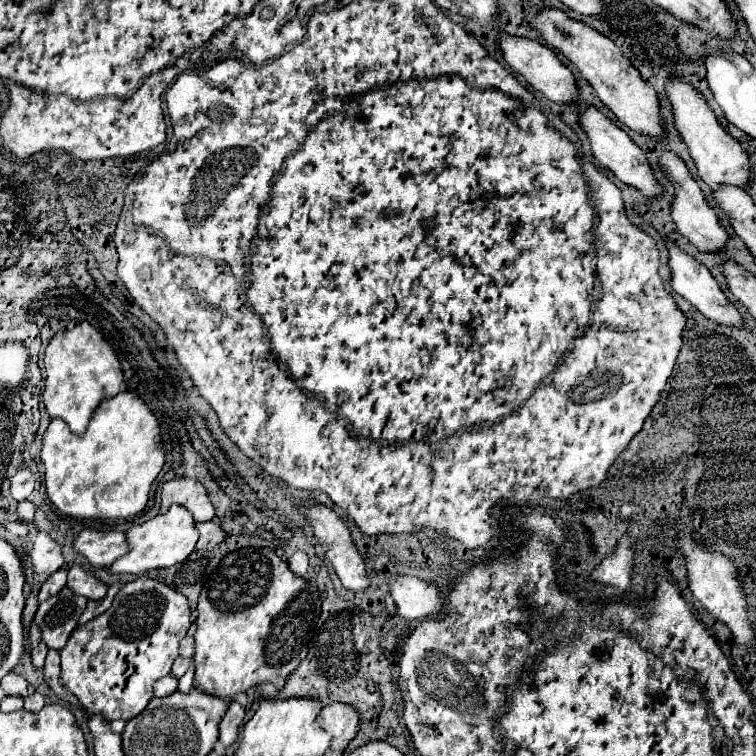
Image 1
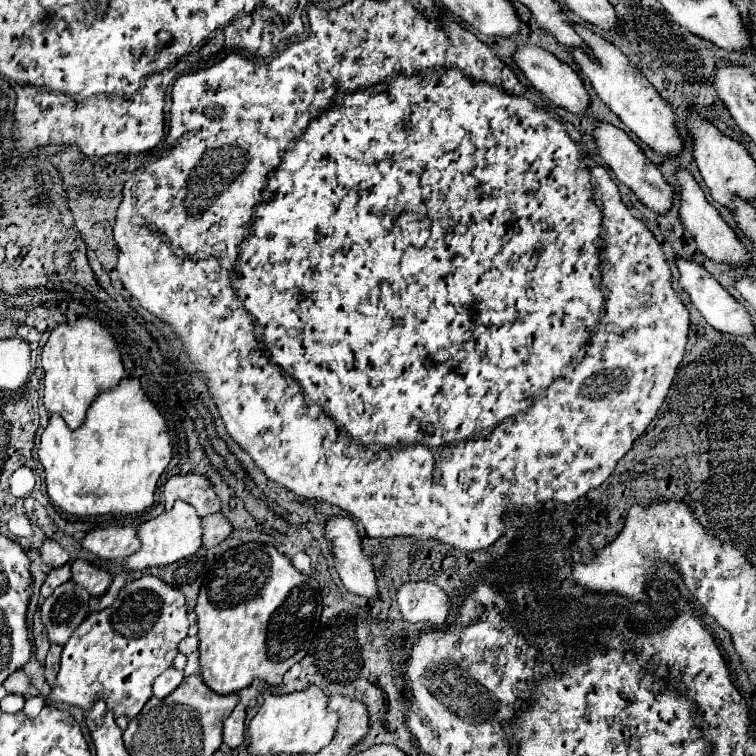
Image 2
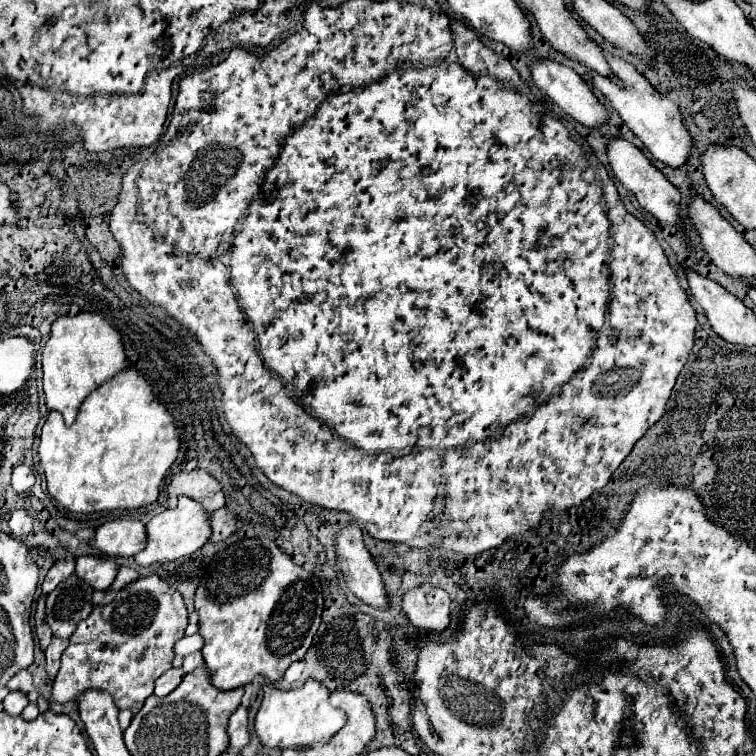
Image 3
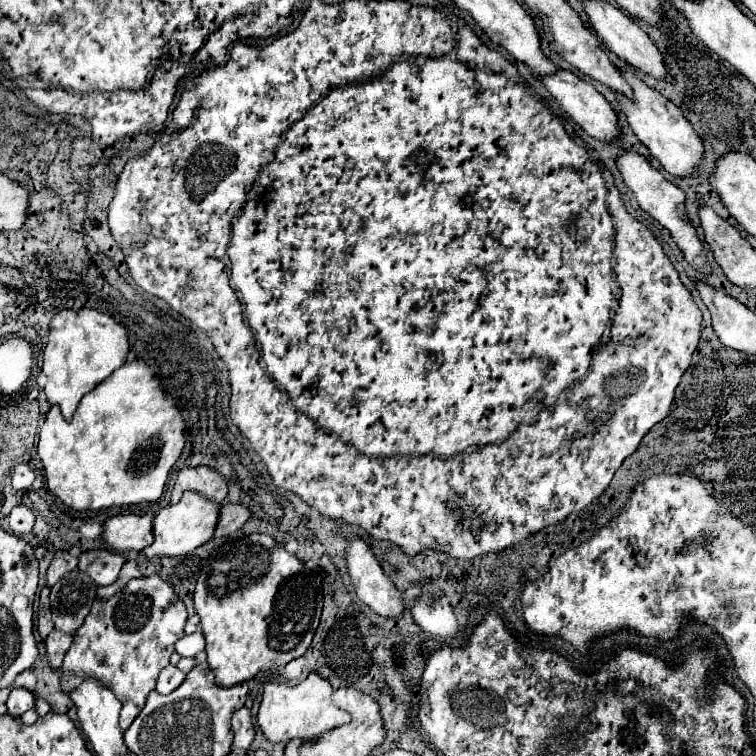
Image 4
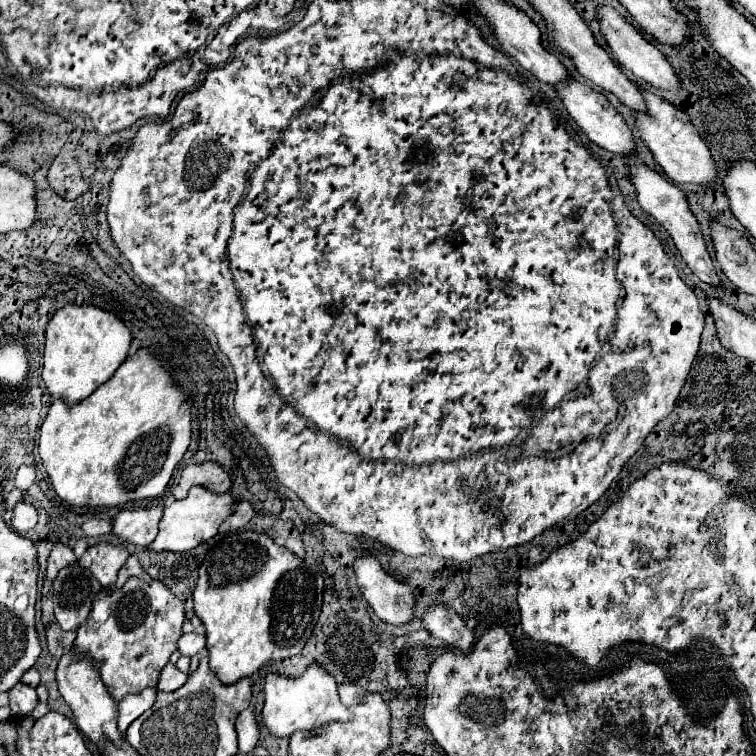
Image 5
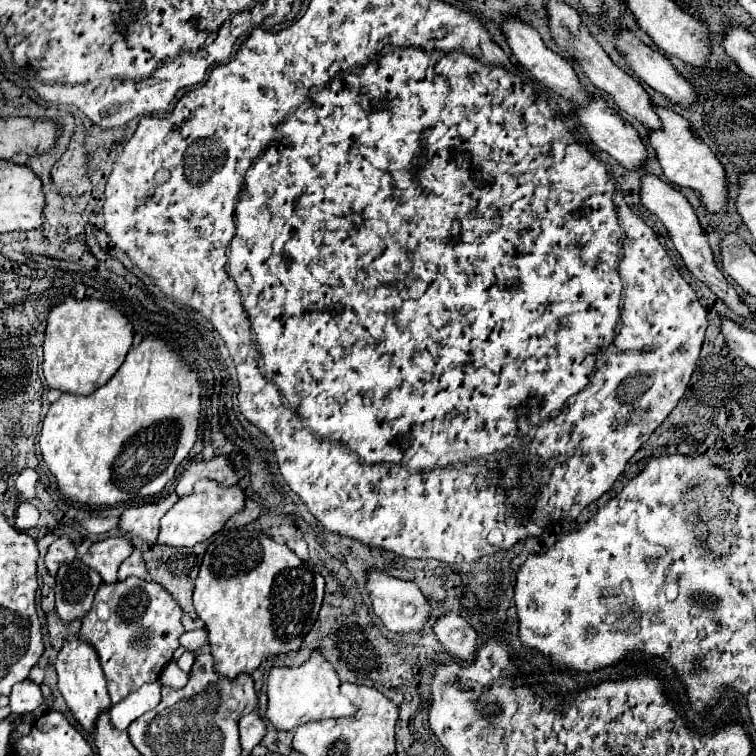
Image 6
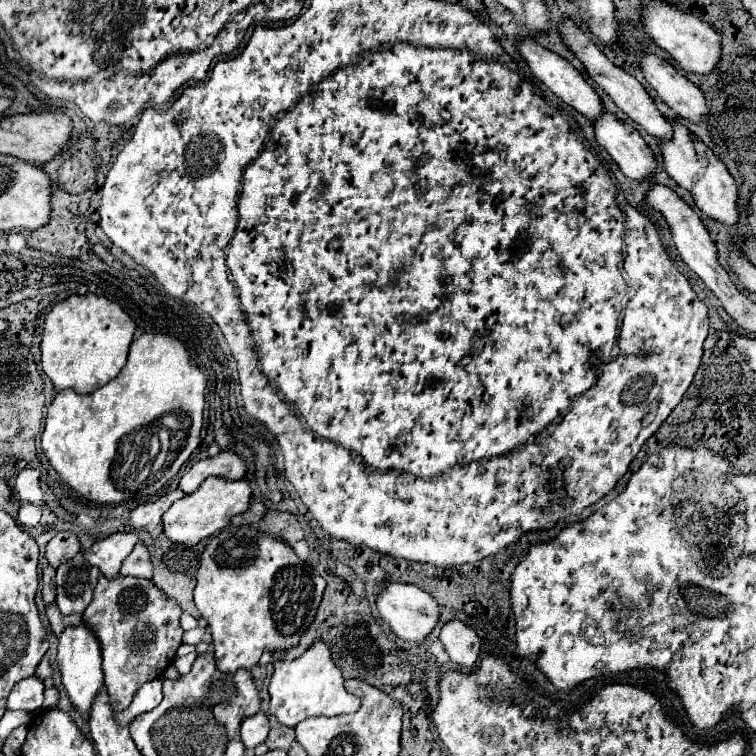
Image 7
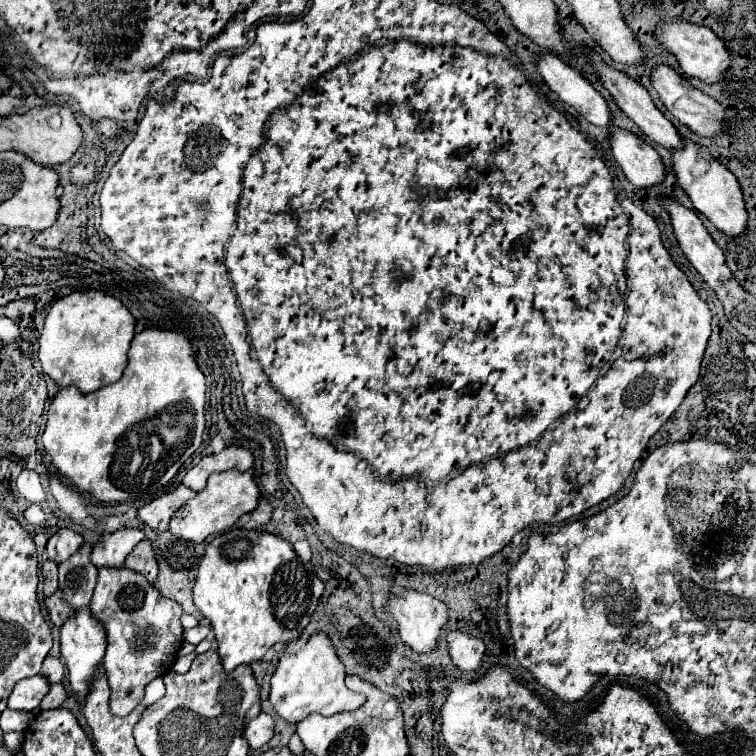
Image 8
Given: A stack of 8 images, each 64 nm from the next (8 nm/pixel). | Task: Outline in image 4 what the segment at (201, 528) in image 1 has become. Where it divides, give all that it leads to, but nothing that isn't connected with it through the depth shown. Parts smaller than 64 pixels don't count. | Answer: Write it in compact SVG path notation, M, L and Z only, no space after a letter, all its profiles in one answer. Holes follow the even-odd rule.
M224 502L222 508L220 508L220 516L218 516L214 538L230 536L232 532L240 530L248 518L250 518L250 512L244 506L234 506L234 504Z

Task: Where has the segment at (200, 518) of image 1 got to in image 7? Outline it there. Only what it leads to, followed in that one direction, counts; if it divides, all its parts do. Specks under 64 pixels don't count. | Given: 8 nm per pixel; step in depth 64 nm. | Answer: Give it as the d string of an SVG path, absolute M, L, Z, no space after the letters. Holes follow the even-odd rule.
M220 452L214 458L206 458L196 462L182 478L180 478L180 490L184 494L192 494L202 480L208 476L218 476L224 480L240 480L246 474L246 466L240 460L240 456L232 452Z

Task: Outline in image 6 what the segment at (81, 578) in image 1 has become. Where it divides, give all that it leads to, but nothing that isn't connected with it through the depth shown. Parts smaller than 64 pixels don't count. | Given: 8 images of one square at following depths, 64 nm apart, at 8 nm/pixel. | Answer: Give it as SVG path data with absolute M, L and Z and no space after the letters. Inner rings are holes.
M124 536L116 538L106 538L102 542L96 542L90 546L90 550L82 556L82 562L88 564L92 570L96 570L102 576L102 582L114 584L116 582L116 572L122 564L132 554L132 544Z

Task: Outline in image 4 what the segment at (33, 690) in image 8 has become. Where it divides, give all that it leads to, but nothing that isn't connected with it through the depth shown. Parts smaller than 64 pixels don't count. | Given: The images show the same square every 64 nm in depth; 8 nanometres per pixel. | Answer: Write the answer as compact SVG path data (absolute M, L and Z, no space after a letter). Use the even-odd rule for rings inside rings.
M14 688L8 696L8 712L12 716L20 716L22 712L26 712L28 708L34 706L34 694L30 690L24 690L24 688Z

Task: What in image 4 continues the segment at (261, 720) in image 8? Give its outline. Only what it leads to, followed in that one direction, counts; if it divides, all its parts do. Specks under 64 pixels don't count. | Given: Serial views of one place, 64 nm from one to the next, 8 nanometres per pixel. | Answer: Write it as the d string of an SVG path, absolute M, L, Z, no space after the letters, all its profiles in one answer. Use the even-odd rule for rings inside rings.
M244 706L232 716L232 732L234 732L234 742L232 742L232 752L234 754L246 754L252 740L254 740L254 726L250 718L250 710Z

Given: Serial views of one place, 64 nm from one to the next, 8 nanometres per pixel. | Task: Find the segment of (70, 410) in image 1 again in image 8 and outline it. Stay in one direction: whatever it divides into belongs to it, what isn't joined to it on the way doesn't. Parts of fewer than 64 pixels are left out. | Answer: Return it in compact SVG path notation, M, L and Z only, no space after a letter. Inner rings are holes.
M98 290L72 292L70 296L56 300L46 316L38 340L42 370L60 388L76 386L84 394L116 382L128 364L126 354L134 338L134 324L134 316L114 296Z

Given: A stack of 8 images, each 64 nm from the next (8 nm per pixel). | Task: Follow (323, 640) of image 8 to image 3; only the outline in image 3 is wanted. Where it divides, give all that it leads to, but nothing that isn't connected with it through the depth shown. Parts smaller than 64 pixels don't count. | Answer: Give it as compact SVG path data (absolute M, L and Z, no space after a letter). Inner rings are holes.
M308 680L302 688L296 690L274 690L264 688L262 706L254 718L254 732L264 748L310 748L320 742L328 742L340 726L346 724L342 710L336 710L328 702L328 690L316 682Z

